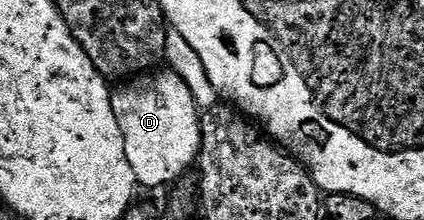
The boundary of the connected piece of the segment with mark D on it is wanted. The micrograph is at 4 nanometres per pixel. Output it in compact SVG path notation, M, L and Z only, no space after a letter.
M164 69L138 74L112 90L114 120L118 120L118 128L122 128L126 160L130 160L130 168L134 168L134 176L141 187L171 187L197 165L200 157L201 107L188 87L187 77Z

